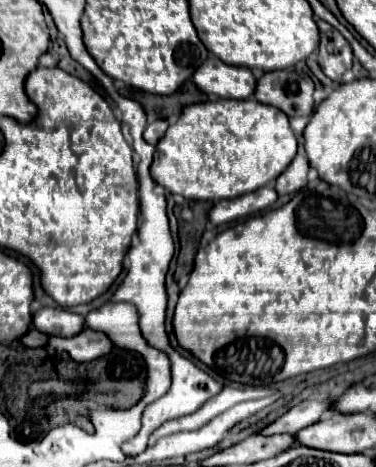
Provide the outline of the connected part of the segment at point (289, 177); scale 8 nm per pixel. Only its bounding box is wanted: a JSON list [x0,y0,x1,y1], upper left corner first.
[275,154,309,194]

